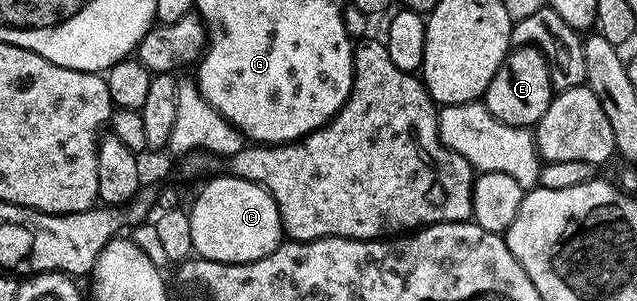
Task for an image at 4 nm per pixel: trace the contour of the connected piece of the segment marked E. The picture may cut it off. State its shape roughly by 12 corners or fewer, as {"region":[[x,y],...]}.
{"region":[[513,48],[483,103],[532,129],[554,95],[538,48]]}

